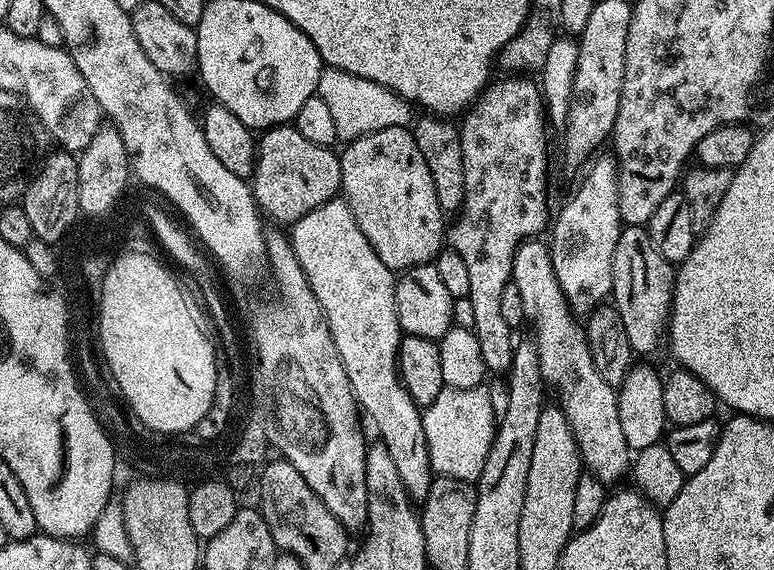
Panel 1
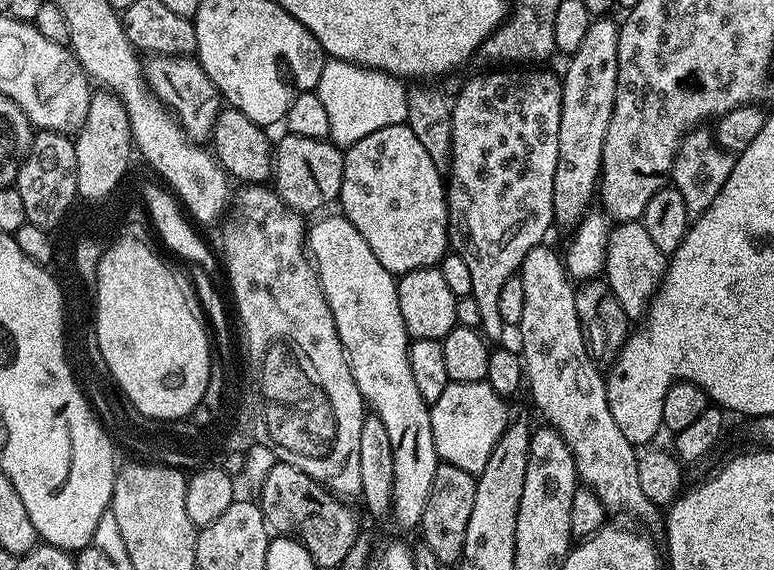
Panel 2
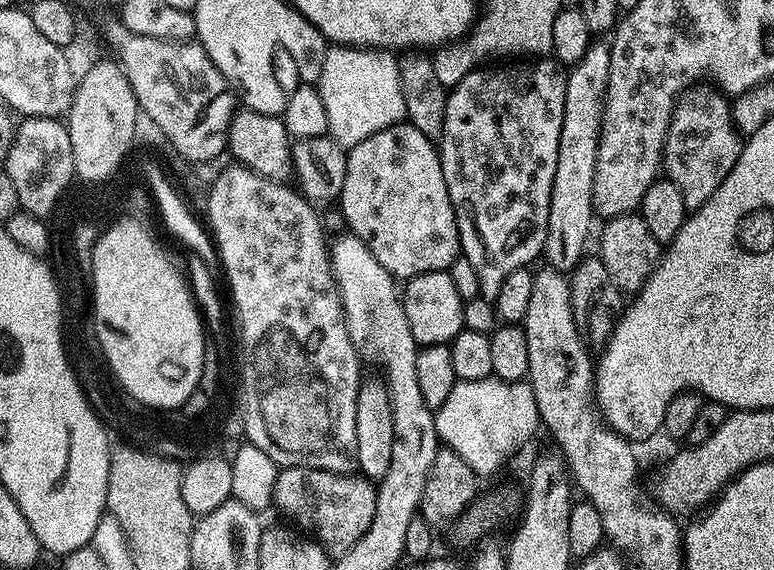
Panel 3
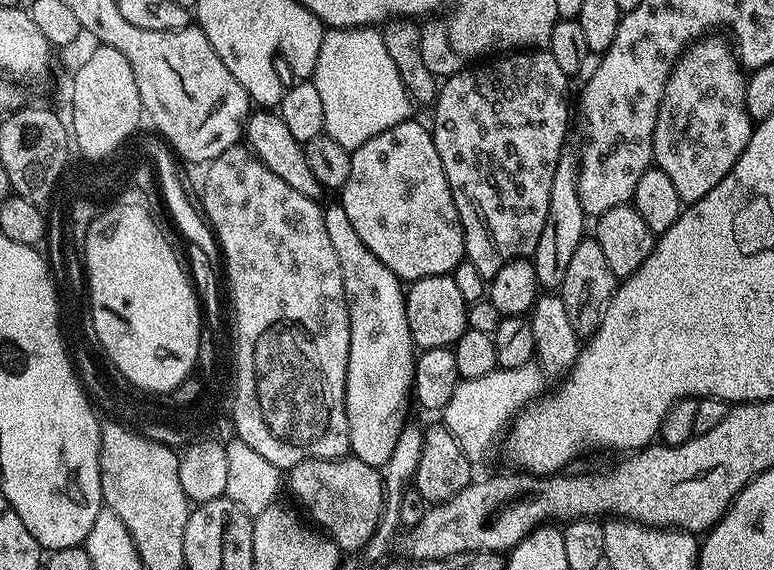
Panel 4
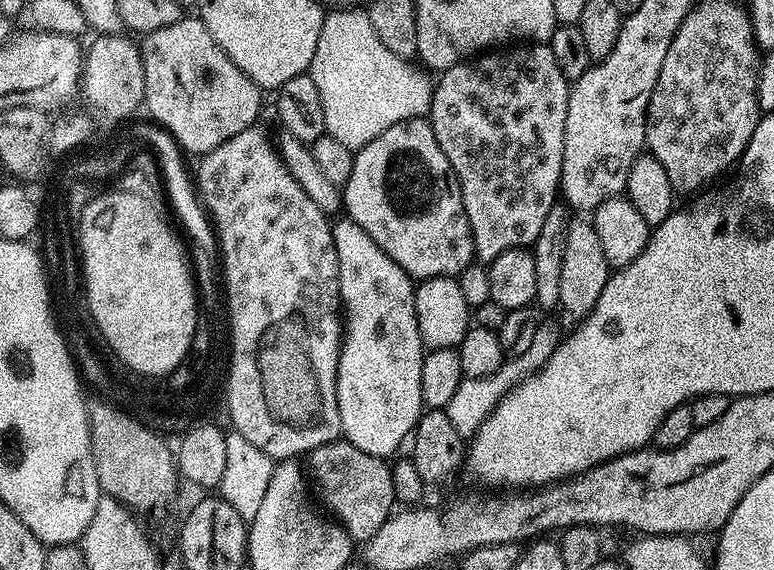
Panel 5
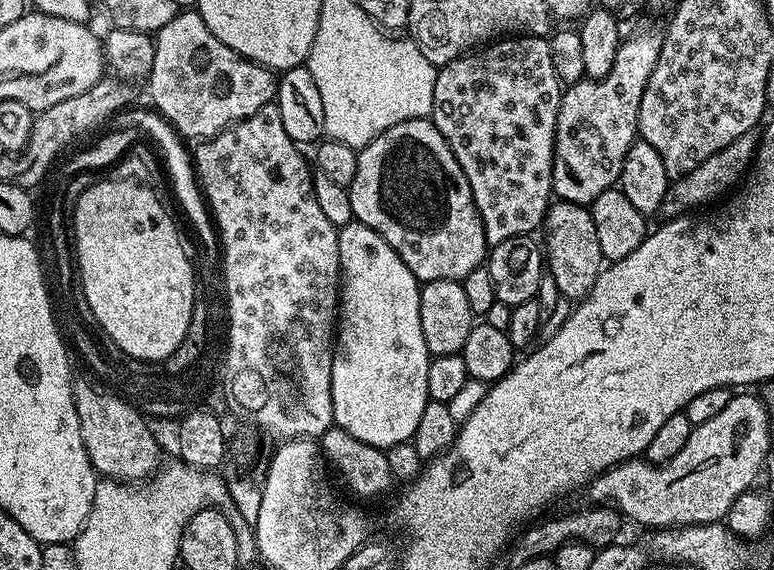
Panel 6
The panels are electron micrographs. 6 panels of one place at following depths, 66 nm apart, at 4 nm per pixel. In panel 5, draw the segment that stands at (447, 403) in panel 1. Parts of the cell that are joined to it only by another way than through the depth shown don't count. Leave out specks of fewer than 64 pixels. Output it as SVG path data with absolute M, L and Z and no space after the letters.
M544 318L539 321L534 333L534 342L530 346L529 352L509 359L506 364L506 371L495 372L486 378L465 378L460 383L454 398L450 398L446 409L450 423L454 425L454 430L458 430L460 436L465 438L475 436L477 430L482 426L482 422L486 422L486 418L496 409L500 400L508 392L511 392L513 387L519 384L525 376L537 372L548 361L550 354L554 354L554 350L561 342L562 331L560 332L559 322L550 319L554 318Z

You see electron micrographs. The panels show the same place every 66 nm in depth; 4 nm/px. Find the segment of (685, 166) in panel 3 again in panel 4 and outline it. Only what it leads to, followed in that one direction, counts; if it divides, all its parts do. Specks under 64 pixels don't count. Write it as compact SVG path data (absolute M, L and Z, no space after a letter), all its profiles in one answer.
M705 35L680 56L666 82L658 122L654 126L652 158L655 167L661 168L670 182L674 182L674 190L678 190L678 198L684 206L698 202L698 198L706 198L706 194L710 194L710 190L714 190L714 186L718 186L718 182L730 174L734 162L738 162L742 150L746 150L752 137L754 121L748 116L744 93L746 76L733 45L720 36L723 35Z

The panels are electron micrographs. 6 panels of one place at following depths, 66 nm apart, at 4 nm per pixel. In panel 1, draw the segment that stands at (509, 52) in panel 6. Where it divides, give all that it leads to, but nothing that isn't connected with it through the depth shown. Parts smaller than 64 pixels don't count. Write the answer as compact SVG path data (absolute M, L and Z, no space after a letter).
M504 78L508 80L500 80L489 83L488 87L481 92L478 99L474 101L471 108L463 113L462 119L459 121L460 141L462 142L462 174L464 175L464 201L460 207L456 220L451 221L450 227L446 232L447 243L458 254L462 254L462 262L466 262L466 270L470 277L470 294L467 296L471 308L474 309L474 326L473 334L478 338L478 347L482 350L482 359L486 362L489 373L500 374L507 373L508 368L512 364L512 349L514 347L514 330L510 326L506 326L506 321L502 315L502 290L506 290L506 286L512 279L512 263L514 262L514 254L518 250L518 246L524 240L531 240L541 235L540 231L545 231L546 225L550 220L550 212L548 216L548 132L546 127L546 113L544 111L544 98L540 95L540 85L532 78Z

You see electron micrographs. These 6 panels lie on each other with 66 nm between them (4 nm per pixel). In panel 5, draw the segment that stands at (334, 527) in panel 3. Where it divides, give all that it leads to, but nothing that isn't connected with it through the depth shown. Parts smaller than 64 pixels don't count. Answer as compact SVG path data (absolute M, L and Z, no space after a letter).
M343 438L307 453L307 460L306 472L314 485L315 495L316 492L320 495L321 502L329 508L327 511L340 527L347 530L348 537L354 542L363 542L378 534L378 526L393 515L397 503L389 461L366 454L366 450L358 450L358 446Z

